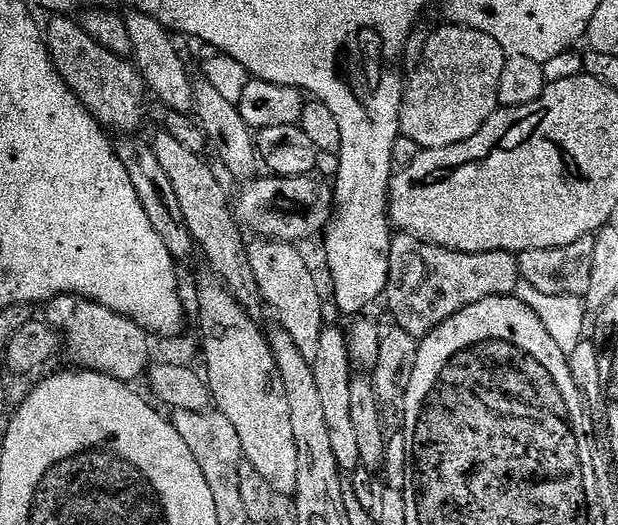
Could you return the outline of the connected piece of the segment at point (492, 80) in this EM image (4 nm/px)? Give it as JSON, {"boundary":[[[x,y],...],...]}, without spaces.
{"boundary":[[[448,26],[439,28],[433,36],[424,40],[423,45],[429,51],[422,46],[419,53],[425,56],[425,67],[437,67],[437,59],[481,59],[481,71],[473,71],[473,75],[481,75],[481,79],[437,79],[437,71],[425,71],[425,67],[420,67],[421,71],[415,66],[412,68],[403,87],[401,135],[413,143],[418,143],[418,148],[426,151],[443,149],[475,137],[475,133],[479,133],[485,122],[498,110],[501,80],[497,75],[504,78],[507,74],[507,56],[499,41],[495,41],[495,37],[487,37],[487,33],[479,33],[470,27]]]}

